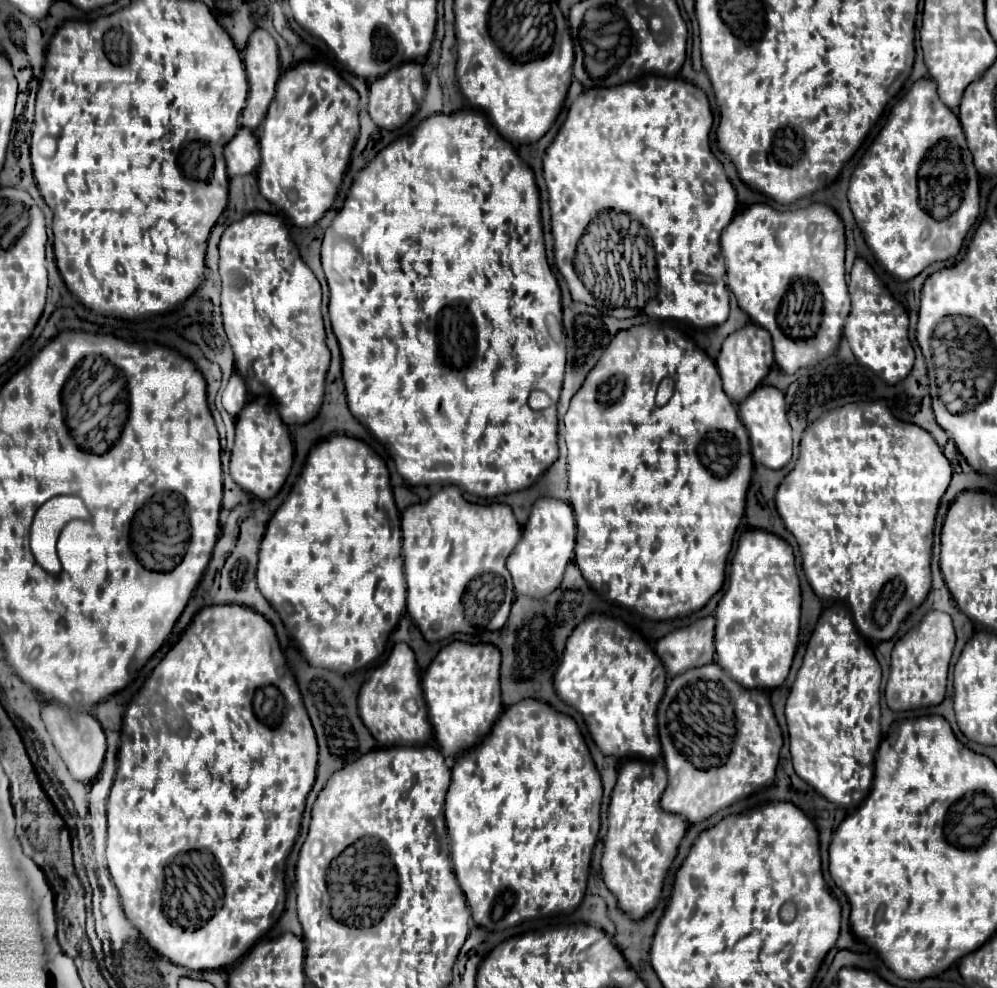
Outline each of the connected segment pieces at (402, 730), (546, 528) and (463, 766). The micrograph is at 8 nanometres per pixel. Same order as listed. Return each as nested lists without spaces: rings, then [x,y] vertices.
[[[395,644],[389,658],[361,686],[359,716],[379,746],[425,744],[433,738],[433,726],[429,722],[429,712],[417,674],[415,652],[409,644]]]
[[[539,498],[533,504],[529,520],[523,528],[523,536],[507,560],[507,570],[513,576],[517,594],[525,594],[531,598],[545,598],[561,584],[565,566],[573,560],[575,530],[577,526],[571,504],[555,498]]]
[[[535,698],[521,700],[521,702],[505,708],[503,716],[493,726],[493,732],[485,740],[481,740],[481,744],[477,744],[477,748],[471,748],[463,756],[459,756],[455,760],[455,766],[451,772],[453,772],[451,786],[449,786],[445,798],[445,824],[451,842],[453,870],[455,870],[455,876],[459,880],[459,886],[467,898],[467,904],[471,908],[473,920],[487,930],[505,930],[505,928],[511,928],[527,918],[537,916],[537,912],[543,908],[547,896],[551,896],[551,910],[577,908],[579,902],[583,900],[583,894],[585,894],[589,862],[591,862],[591,854],[593,854],[597,834],[599,834],[603,784],[601,784],[601,776],[593,764],[593,758],[589,754],[589,748],[585,744],[585,738],[579,732],[579,726],[575,724],[575,720],[567,714],[557,712],[553,706],[549,706],[541,700],[535,700]]]

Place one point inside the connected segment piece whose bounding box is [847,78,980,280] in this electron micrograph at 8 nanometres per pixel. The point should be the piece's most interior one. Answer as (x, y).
(883, 194)

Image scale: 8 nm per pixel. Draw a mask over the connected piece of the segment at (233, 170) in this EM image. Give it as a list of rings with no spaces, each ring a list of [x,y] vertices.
[[[239,128],[233,140],[225,146],[225,160],[229,176],[251,174],[259,166],[259,140],[249,128]]]

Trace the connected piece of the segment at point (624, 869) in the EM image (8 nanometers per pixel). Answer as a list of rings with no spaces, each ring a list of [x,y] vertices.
[[[629,760],[621,766],[615,790],[611,794],[609,830],[601,860],[603,880],[619,900],[619,908],[635,920],[643,918],[655,908],[665,872],[669,870],[677,854],[677,846],[687,830],[687,820],[683,816],[665,812],[661,808],[659,800],[665,786],[667,772],[663,762]]]

